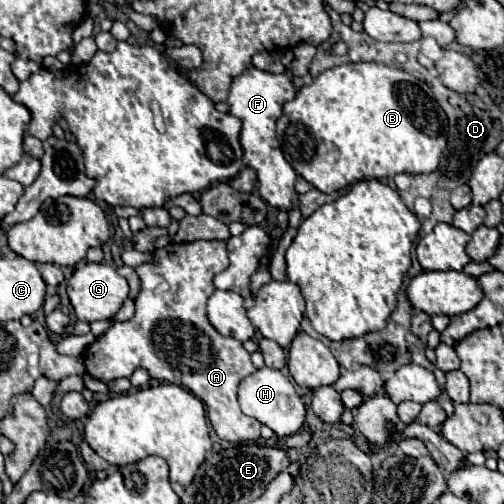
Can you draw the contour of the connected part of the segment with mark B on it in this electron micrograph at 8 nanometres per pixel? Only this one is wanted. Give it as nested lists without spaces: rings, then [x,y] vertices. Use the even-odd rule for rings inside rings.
[[[347,63],[347,65],[323,71],[319,77],[313,79],[311,85],[301,87],[293,101],[283,105],[283,115],[281,115],[279,123],[277,123],[277,137],[281,141],[281,149],[283,149],[285,159],[291,163],[291,167],[301,177],[305,177],[311,185],[315,185],[323,193],[333,193],[333,191],[337,191],[341,187],[353,185],[353,183],[363,181],[363,179],[395,177],[397,173],[431,173],[431,171],[437,169],[439,157],[441,157],[441,153],[443,153],[443,149],[447,145],[445,133],[447,133],[447,117],[445,117],[443,109],[437,105],[437,101],[433,101],[431,89],[427,87],[427,83],[423,83],[421,79],[417,79],[411,73],[405,73],[401,69],[395,69],[395,67],[389,67],[389,65],[381,65],[381,63]]]

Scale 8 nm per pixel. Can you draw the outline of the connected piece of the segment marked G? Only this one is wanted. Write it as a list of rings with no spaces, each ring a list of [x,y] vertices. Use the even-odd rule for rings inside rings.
[[[85,261],[77,265],[75,273],[67,281],[67,295],[73,305],[73,311],[79,321],[87,321],[87,323],[111,319],[121,309],[123,301],[127,299],[127,293],[129,293],[127,281],[111,265],[103,265],[103,263]]]

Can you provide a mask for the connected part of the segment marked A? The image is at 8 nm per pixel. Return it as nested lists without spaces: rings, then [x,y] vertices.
[[[191,241],[191,243],[171,243],[165,249],[155,251],[155,263],[139,265],[137,275],[141,279],[141,291],[135,299],[135,315],[129,321],[117,323],[113,321],[111,327],[95,339],[95,343],[85,351],[83,363],[87,367],[87,373],[101,379],[103,383],[109,383],[119,377],[131,377],[131,373],[137,367],[145,367],[153,379],[181,385],[189,391],[193,391],[205,405],[207,415],[213,423],[215,433],[221,439],[227,439],[231,443],[247,443],[255,441],[259,437],[261,423],[253,417],[247,417],[241,413],[237,403],[237,385],[241,379],[251,375],[255,371],[251,363],[251,355],[245,351],[243,343],[235,337],[223,337],[207,319],[205,307],[207,299],[211,297],[213,289],[213,277],[221,273],[229,265],[227,247],[225,241]]]

